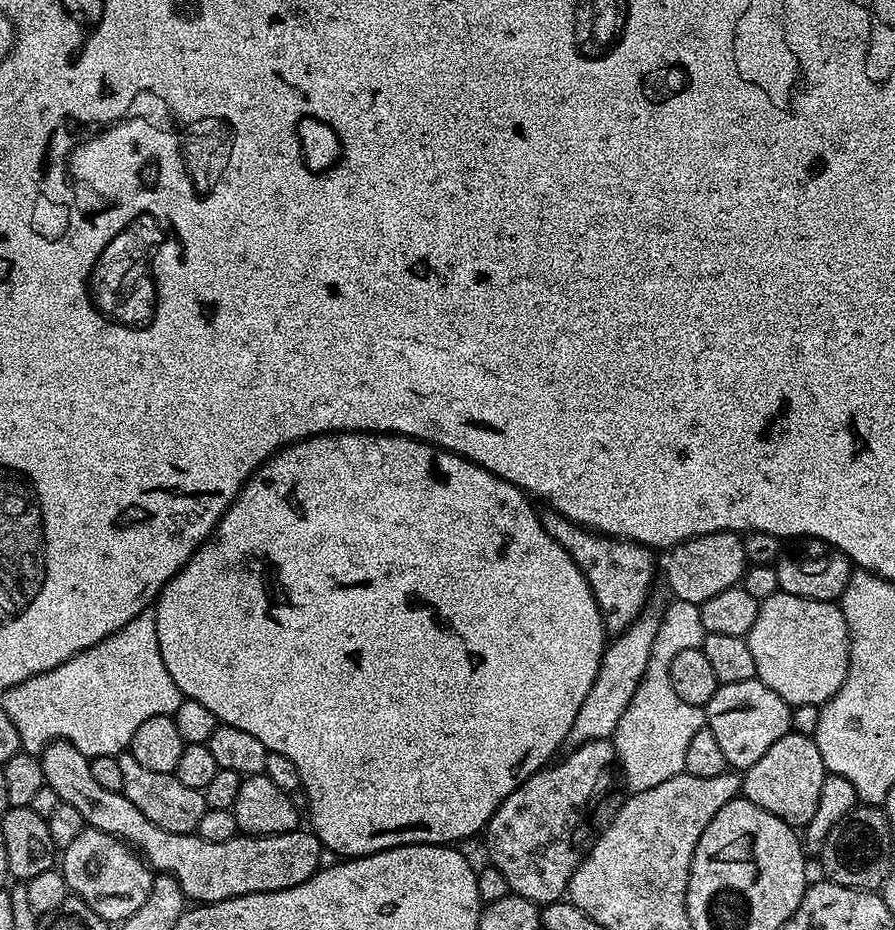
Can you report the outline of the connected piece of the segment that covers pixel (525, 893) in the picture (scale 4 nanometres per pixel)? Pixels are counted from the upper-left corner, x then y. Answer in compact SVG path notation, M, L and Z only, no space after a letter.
M611 739L588 740L571 750L573 752L569 756L561 755L516 787L496 807L482 836L488 847L487 859L501 872L508 883L509 893L533 900L538 906L544 906L549 901L559 901L567 893L568 883L578 863L572 835L604 771L611 764L613 767L616 760L616 750L612 747Z

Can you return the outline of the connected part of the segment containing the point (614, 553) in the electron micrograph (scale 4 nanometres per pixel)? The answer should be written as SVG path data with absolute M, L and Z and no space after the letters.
M551 510L545 513L542 516L544 529L572 555L586 582L590 582L590 590L604 616L605 629L609 633L619 634L629 628L645 611L644 603L647 602L648 591L652 588L652 575L658 572L658 560L656 564L652 557L655 556L653 549L632 540L591 532Z

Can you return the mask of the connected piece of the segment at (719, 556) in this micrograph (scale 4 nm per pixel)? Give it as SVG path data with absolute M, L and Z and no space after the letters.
M711 532L701 536L691 536L681 544L667 549L668 561L663 561L662 572L668 575L668 588L677 600L704 604L714 594L727 588L735 588L744 579L744 569L748 567L748 556L744 552L743 539L735 532Z

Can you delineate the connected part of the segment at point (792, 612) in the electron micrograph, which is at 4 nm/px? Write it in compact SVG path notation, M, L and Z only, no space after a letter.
M778 590L760 601L760 609L754 618L754 624L750 626L746 639L750 646L750 654L754 657L756 679L761 680L766 686L770 686L770 690L774 690L774 694L778 694L778 698L785 700L789 706L798 704L823 706L840 689L848 673L848 627L846 626L846 618L842 614L839 603L833 602L831 599L817 598L815 596L799 596L798 594L790 594L789 592Z

